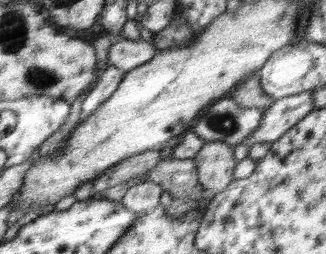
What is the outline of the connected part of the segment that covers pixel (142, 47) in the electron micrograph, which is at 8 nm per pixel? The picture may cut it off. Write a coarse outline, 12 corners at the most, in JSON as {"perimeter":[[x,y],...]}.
{"perimeter":[[114,39],[108,62],[125,73],[159,50],[143,39]]}

